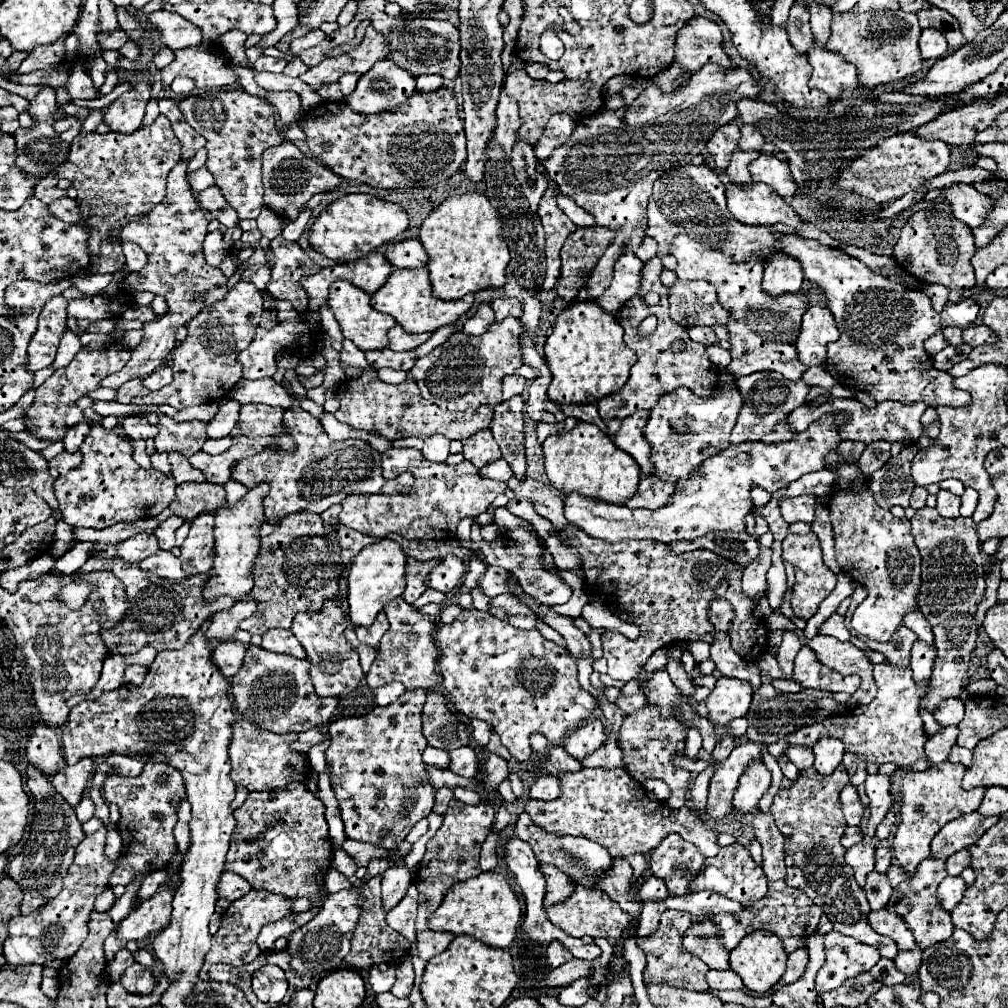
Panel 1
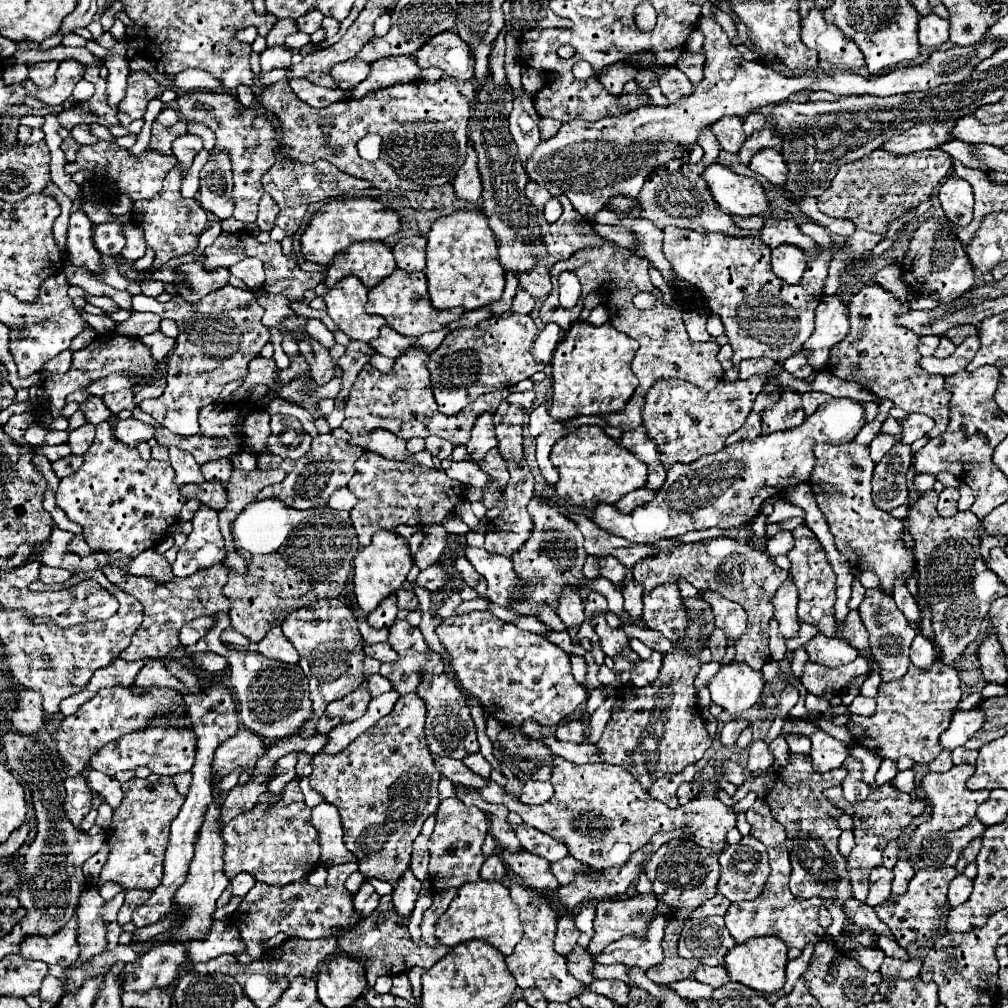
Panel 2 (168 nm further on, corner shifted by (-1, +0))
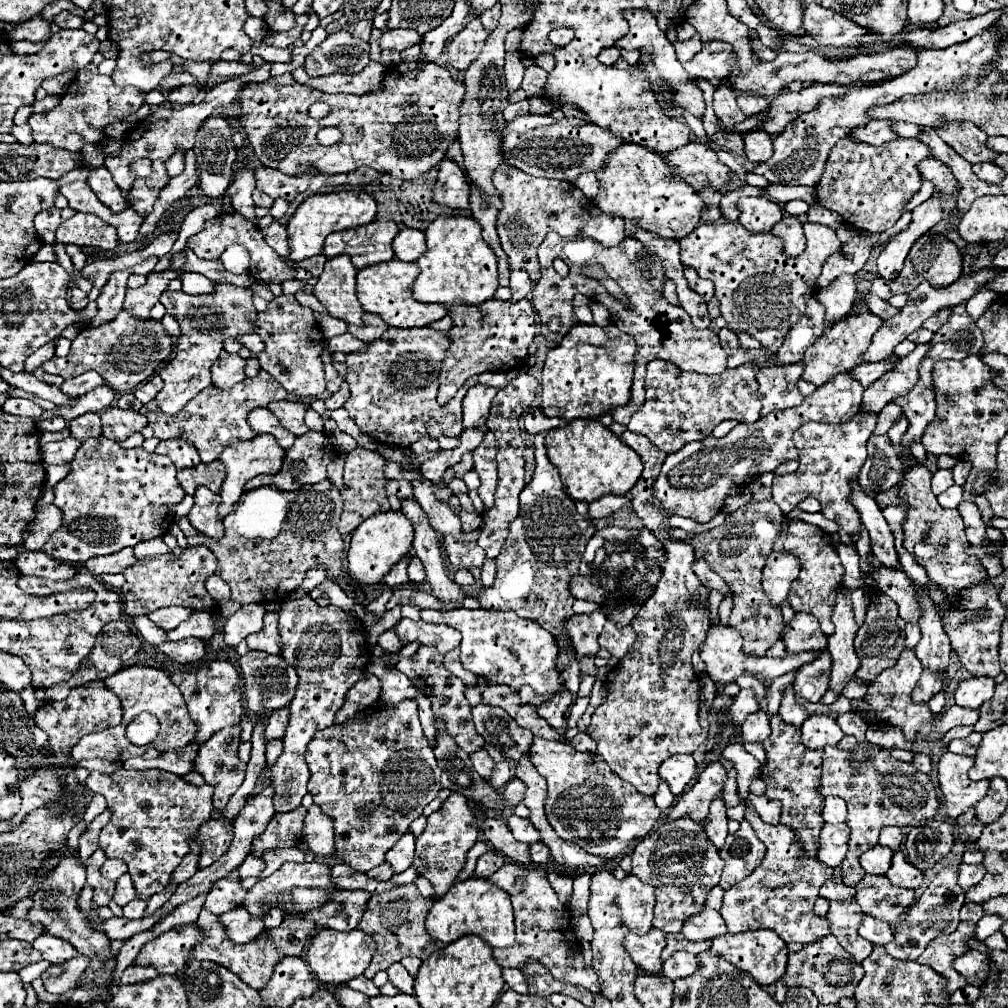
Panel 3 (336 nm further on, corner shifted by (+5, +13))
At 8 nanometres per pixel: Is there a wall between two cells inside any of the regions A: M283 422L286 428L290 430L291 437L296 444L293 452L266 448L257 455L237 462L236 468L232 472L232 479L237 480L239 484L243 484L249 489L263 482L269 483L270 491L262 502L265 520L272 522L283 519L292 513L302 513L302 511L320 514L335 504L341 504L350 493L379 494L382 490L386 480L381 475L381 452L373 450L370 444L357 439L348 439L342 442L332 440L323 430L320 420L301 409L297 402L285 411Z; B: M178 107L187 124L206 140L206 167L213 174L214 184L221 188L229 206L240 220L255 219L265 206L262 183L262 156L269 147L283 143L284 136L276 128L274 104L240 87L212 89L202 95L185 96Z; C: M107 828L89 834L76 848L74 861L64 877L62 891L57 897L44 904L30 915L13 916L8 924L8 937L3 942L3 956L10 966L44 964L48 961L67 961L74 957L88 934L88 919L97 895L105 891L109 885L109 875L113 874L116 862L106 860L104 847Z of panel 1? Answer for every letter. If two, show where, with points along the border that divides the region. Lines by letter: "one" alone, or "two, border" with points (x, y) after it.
A: one
B: one
C: one

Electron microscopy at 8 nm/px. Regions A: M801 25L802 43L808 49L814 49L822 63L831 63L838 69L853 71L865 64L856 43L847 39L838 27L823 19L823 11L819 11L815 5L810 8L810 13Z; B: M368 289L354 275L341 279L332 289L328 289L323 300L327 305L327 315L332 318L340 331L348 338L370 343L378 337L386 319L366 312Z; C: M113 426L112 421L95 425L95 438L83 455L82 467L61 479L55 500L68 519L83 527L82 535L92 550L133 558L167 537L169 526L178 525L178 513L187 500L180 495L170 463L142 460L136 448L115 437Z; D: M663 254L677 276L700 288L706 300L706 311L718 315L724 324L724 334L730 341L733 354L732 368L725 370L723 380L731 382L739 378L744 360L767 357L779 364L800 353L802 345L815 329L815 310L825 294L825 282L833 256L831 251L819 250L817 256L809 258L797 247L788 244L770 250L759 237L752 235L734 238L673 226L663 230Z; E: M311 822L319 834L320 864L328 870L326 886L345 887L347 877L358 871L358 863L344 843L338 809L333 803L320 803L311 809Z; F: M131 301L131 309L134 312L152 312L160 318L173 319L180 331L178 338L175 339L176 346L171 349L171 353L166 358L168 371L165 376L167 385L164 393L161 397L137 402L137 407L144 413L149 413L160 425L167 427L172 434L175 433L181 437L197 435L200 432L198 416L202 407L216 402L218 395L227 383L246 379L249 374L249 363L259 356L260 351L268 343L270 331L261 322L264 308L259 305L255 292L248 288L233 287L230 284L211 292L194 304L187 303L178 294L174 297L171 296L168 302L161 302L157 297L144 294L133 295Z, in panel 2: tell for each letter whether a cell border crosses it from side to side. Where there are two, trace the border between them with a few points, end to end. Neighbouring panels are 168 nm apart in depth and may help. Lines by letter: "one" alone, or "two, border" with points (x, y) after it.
A: one
B: one
C: one
D: two, border (771, 250), (770, 269), (782, 281), (791, 284), (800, 280), (809, 258)
E: two, border (356, 862), (348, 861), (326, 867)
F: one

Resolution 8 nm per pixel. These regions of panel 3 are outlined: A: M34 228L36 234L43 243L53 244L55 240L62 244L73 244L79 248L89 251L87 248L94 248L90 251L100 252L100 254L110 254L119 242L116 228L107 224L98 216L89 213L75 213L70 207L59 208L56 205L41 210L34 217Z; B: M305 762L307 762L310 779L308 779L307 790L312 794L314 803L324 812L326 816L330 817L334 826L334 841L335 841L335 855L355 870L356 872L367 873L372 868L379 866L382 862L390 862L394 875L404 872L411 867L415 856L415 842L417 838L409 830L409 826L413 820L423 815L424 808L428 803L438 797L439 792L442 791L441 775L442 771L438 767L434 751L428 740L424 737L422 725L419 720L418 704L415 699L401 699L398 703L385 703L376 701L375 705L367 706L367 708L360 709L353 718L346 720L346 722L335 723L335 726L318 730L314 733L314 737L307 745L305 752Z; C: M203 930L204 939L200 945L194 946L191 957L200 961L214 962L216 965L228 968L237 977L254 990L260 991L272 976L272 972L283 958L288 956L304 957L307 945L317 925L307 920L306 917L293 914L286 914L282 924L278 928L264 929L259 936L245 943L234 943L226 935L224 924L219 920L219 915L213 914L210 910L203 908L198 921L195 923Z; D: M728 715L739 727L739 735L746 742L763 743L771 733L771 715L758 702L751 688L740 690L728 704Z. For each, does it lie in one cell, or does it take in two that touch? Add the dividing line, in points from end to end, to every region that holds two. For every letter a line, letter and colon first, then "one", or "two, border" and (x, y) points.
A: two, border (74, 213), (56, 228), (54, 233), (56, 239)
B: two, border (408, 828), (384, 854), (385, 860)
C: one
D: two, border (763, 708), (750, 713), (739, 727)

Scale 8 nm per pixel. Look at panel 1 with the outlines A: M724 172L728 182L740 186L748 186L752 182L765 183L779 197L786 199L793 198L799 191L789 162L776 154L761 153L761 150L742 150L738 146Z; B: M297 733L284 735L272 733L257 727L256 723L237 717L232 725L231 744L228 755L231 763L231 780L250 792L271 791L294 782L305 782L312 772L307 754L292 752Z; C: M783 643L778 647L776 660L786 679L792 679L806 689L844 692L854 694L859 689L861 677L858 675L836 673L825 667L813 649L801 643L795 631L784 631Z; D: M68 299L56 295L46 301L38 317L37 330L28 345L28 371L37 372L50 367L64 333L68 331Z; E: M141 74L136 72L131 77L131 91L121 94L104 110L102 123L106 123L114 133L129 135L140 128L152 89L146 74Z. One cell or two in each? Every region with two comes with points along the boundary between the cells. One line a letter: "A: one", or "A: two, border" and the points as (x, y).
A: two, border (761, 154), (747, 166), (752, 181)
B: one
C: two, border (804, 646), (794, 656), (792, 678)
D: one
E: one

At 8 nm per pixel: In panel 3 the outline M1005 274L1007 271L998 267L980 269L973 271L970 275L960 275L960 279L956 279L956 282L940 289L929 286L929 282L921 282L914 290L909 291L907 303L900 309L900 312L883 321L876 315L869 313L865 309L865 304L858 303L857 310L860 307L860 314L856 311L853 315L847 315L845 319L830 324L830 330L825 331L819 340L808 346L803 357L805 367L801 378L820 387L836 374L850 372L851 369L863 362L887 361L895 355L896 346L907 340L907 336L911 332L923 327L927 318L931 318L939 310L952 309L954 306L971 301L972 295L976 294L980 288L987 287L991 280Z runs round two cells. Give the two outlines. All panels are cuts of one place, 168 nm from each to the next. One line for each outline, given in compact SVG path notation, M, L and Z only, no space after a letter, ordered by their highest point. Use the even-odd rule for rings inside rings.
M994 267L993 269L980 269L979 271L973 271L970 275L960 275L960 279L956 279L956 282L940 289L929 286L929 282L921 282L914 290L909 291L907 294L907 303L900 309L900 312L895 314L894 317L888 318L888 320L883 320L882 326L880 326L880 329L872 337L869 348L862 353L864 362L877 363L887 361L887 359L895 355L894 350L896 346L900 342L907 340L907 336L911 332L923 327L923 323L927 318L931 318L939 310L952 309L954 306L971 301L972 295L976 294L980 288L987 287L987 284L991 280L1005 274L1007 274L1007 271L998 267Z
M858 303L857 310L859 307L860 314L856 311L853 315L847 315L845 319L830 324L830 330L825 331L819 340L808 346L803 357L805 367L801 378L820 387L836 374L850 372L851 369L864 362L862 353L869 348L872 337L880 329L883 321L876 315L869 313L865 309L865 304Z

